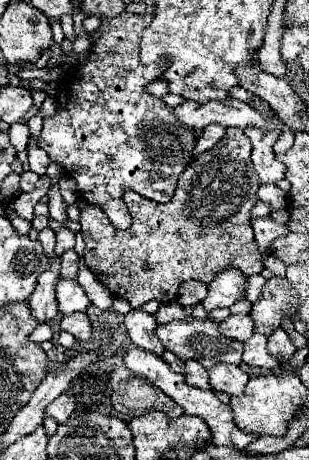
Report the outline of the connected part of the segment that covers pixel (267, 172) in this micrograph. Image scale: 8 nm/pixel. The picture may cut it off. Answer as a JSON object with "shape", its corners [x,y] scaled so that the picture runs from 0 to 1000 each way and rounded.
{"shape":[[[796,276],[790,289],[816,307],[816,354],[841,380],[841,398],[893,398],[919,385],[919,359],[893,350],[880,315],[913,285],[848,285],[835,276]]]}

